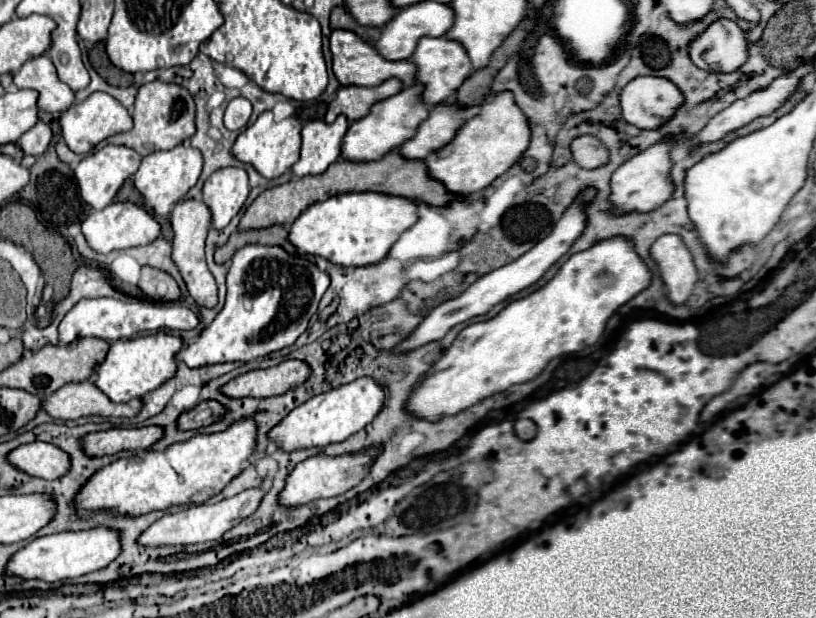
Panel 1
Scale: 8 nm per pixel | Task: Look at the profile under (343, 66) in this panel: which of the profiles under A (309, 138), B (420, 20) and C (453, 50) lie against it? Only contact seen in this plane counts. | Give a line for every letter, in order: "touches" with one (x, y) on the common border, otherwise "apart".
A: apart
B: touches (385, 57)
C: touches (416, 68)

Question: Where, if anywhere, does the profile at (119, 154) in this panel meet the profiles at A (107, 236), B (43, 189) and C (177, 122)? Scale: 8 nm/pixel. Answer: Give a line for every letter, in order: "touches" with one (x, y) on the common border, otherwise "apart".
A: touches (102, 208)
B: touches (79, 191)
C: touches (126, 146)

